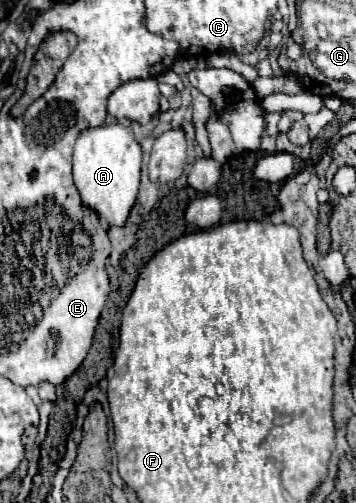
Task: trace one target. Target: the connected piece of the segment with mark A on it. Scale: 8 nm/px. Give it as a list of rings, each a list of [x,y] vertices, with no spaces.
[[[129,122],[103,124],[81,132],[73,152],[73,180],[83,204],[93,208],[109,226],[123,226],[135,204],[141,178],[141,146]]]

